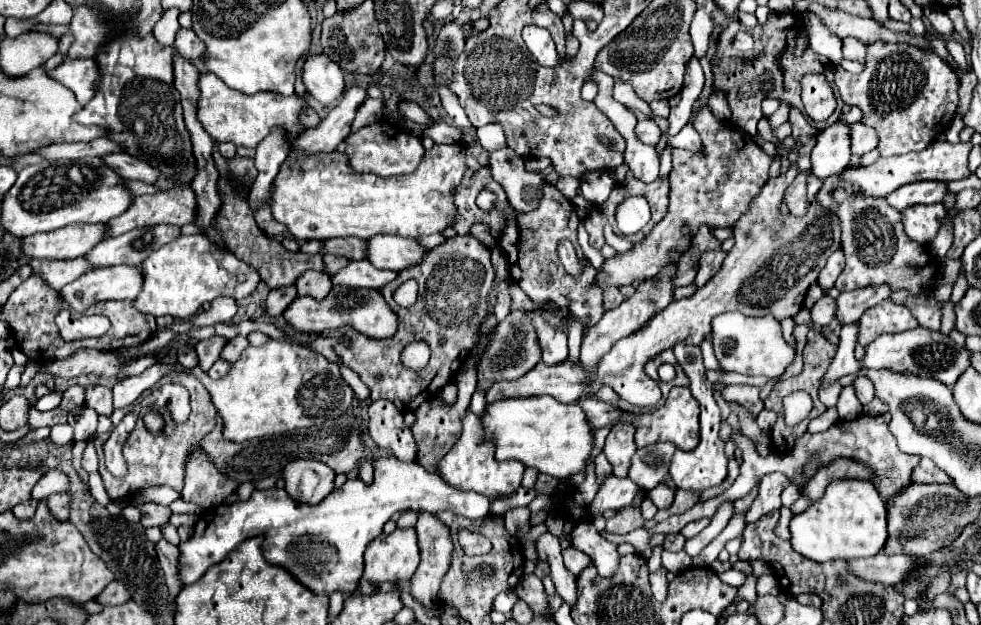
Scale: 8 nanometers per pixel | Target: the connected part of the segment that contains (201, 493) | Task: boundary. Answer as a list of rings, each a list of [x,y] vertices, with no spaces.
[[[198,448],[186,466],[186,482],[182,490],[182,500],[192,502],[202,510],[214,508],[230,498],[236,490],[236,482],[222,476],[216,466]]]

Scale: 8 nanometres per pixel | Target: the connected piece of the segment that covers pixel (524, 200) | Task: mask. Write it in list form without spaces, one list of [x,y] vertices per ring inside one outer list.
[[[500,148],[490,152],[488,166],[496,182],[502,184],[510,204],[520,210],[536,210],[542,198],[544,178],[538,172],[528,172],[524,168],[524,158],[510,148]]]

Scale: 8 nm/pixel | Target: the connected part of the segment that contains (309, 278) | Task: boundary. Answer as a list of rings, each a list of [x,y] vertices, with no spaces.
[[[308,270],[296,280],[298,296],[310,296],[314,300],[324,300],[326,294],[332,290],[332,280],[328,274]]]

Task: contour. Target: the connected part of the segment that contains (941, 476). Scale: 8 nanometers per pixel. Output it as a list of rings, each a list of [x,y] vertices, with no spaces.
[[[922,458],[920,460],[920,464],[914,468],[914,474],[911,476],[914,482],[918,482],[918,484],[948,484],[948,482],[952,482],[950,480],[950,476],[946,474],[946,472],[942,472],[932,460],[928,460],[928,458]]]

